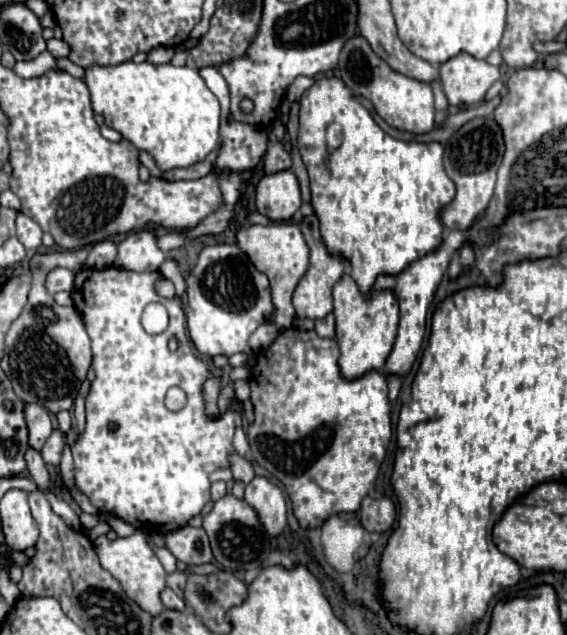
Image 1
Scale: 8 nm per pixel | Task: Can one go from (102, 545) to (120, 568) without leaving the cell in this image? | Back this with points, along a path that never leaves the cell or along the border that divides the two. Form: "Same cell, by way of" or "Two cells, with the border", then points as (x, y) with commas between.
Same cell, by way of (118, 570)

